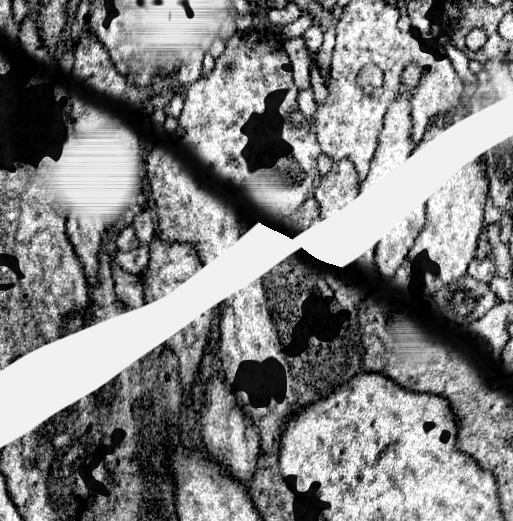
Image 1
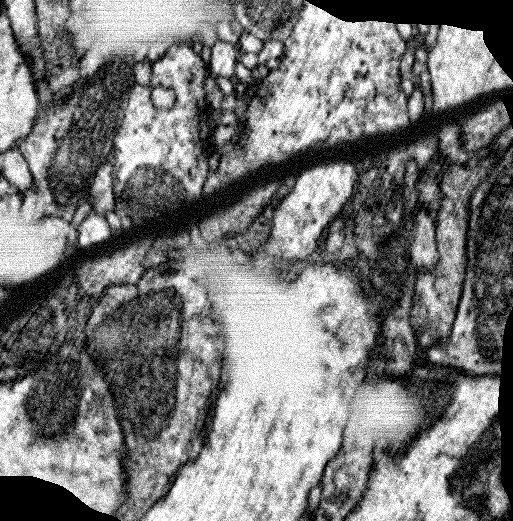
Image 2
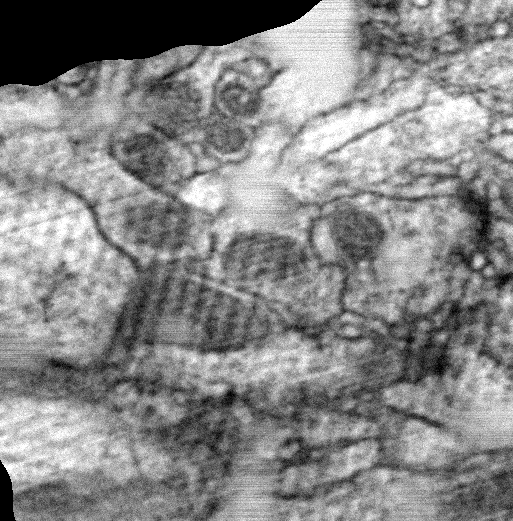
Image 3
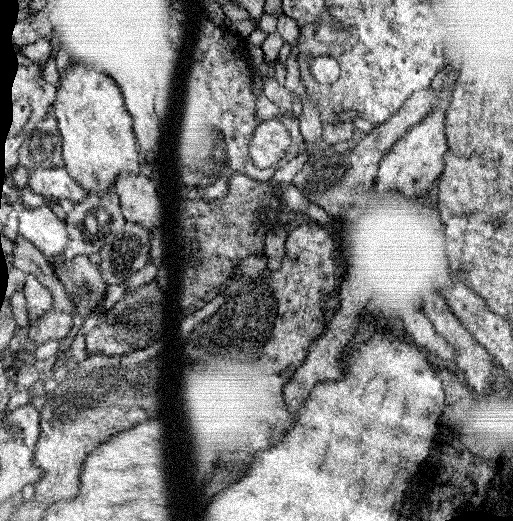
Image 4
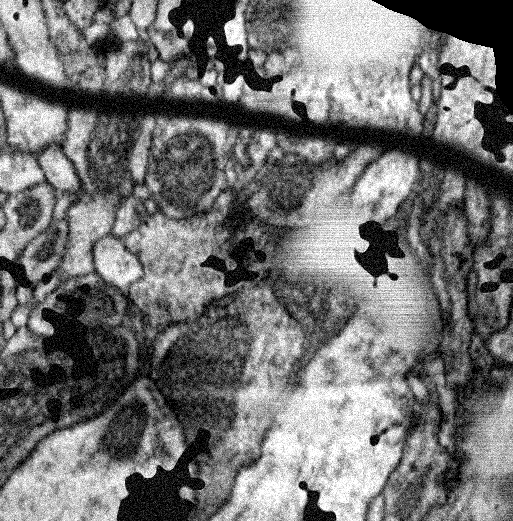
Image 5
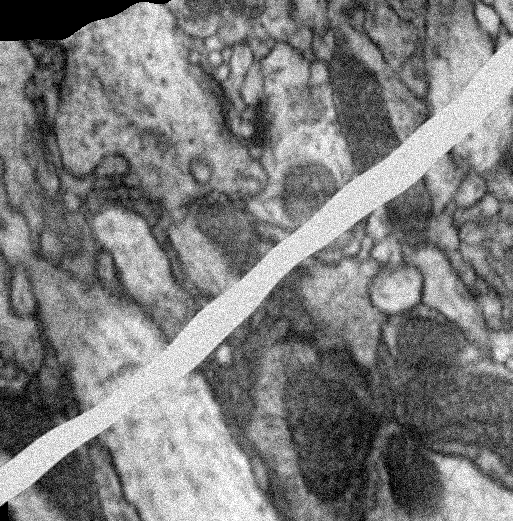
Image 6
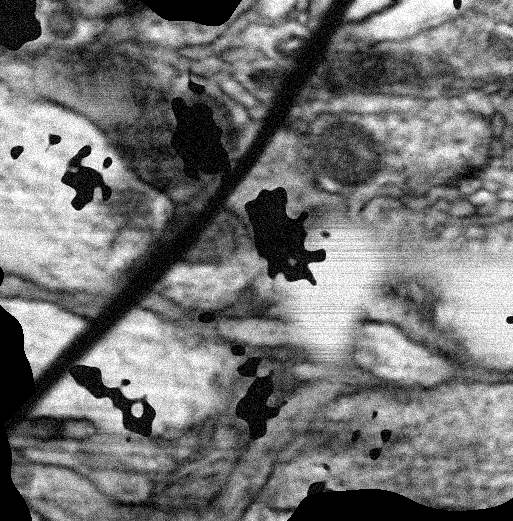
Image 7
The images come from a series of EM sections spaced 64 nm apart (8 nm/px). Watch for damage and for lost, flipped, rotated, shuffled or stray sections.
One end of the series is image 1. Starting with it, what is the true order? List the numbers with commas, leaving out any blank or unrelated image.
1, 3, 4, 7, 5, 2, 6

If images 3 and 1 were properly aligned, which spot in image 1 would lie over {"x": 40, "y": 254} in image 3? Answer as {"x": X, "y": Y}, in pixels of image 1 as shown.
{"x": 400, "y": 459}

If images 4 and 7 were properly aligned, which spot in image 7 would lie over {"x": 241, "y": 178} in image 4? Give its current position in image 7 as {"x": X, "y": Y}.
{"x": 346, "y": 200}

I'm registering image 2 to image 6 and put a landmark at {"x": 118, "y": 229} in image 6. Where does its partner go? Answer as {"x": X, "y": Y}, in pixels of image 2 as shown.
{"x": 325, "y": 188}

